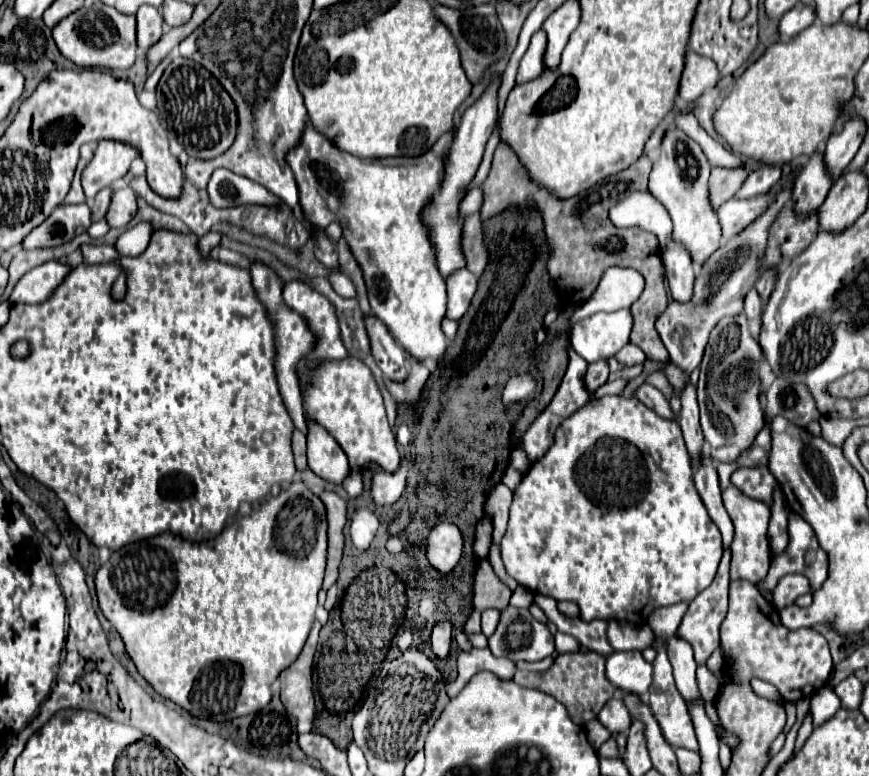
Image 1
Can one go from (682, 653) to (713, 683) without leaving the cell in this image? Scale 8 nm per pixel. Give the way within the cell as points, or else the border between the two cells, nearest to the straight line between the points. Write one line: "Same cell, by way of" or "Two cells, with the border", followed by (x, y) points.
Two cells, with the border (698, 666), (698, 668), (696, 669), (696, 679), (698, 689), (700, 689), (700, 695), (702, 696), (701, 702)

